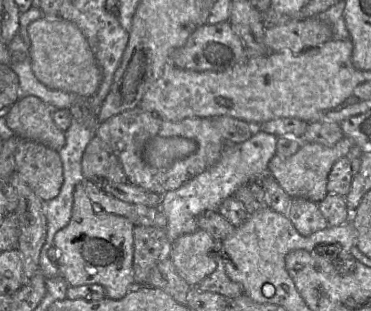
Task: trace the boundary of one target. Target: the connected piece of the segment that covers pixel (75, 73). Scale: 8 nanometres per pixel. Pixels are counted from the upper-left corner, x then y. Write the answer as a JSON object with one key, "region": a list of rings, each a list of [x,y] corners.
{"region":[[[43,16],[28,26],[32,71],[50,89],[74,93],[83,97],[94,95],[101,82],[102,72],[81,30],[60,16]]]}

